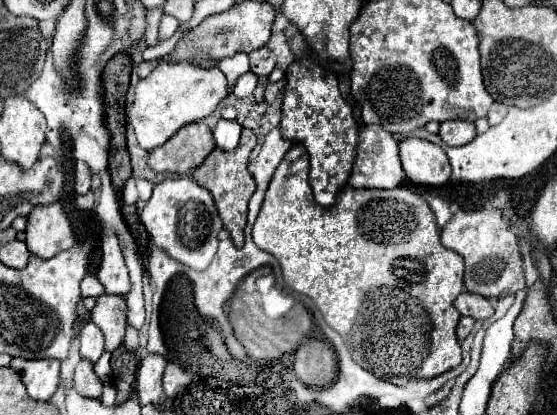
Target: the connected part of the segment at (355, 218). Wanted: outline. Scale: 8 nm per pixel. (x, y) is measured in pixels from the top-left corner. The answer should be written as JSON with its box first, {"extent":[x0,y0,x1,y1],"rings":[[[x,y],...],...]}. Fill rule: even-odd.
{"extent":[252,145,464,381],"rings":[[[294,145],[286,157],[282,159],[280,167],[276,169],[272,181],[270,181],[270,187],[266,191],[266,197],[264,197],[264,203],[262,203],[262,209],[258,213],[258,219],[254,223],[254,229],[252,229],[252,237],[254,237],[254,243],[272,253],[278,261],[280,261],[280,267],[282,267],[282,275],[284,275],[284,281],[286,285],[296,291],[296,293],[302,293],[302,295],[308,295],[316,305],[318,309],[322,311],[326,323],[336,329],[342,339],[348,339],[348,335],[352,335],[352,323],[356,323],[356,315],[360,315],[360,303],[364,303],[364,299],[368,299],[368,295],[372,295],[372,291],[380,291],[380,287],[399,287],[400,291],[404,291],[404,295],[412,295],[412,303],[410,305],[420,305],[424,307],[424,311],[428,311],[428,315],[432,315],[432,339],[428,339],[428,355],[424,355],[424,363],[420,363],[420,367],[416,367],[416,379],[412,381],[420,381],[420,379],[432,379],[432,377],[438,377],[442,375],[444,371],[450,371],[454,367],[458,367],[462,363],[462,353],[460,353],[460,345],[458,345],[458,339],[456,339],[456,325],[458,325],[458,319],[460,319],[460,313],[456,311],[456,307],[452,305],[454,299],[464,291],[464,285],[462,285],[462,275],[464,275],[464,261],[462,257],[452,251],[452,249],[446,249],[442,243],[440,243],[440,227],[436,225],[436,219],[432,215],[432,209],[428,207],[428,203],[424,203],[424,199],[420,199],[420,193],[414,193],[412,189],[408,187],[396,187],[392,191],[380,191],[380,189],[354,189],[354,187],[346,187],[340,191],[340,201],[334,205],[334,207],[322,207],[314,201],[312,197],[312,187],[308,183],[308,169],[310,169],[310,163],[308,163],[308,153],[302,145]],[[410,267],[426,267],[426,277],[422,277],[420,281],[414,281],[414,275],[412,275],[412,281],[408,282],[404,279],[399,279],[396,275],[410,275]]]}

